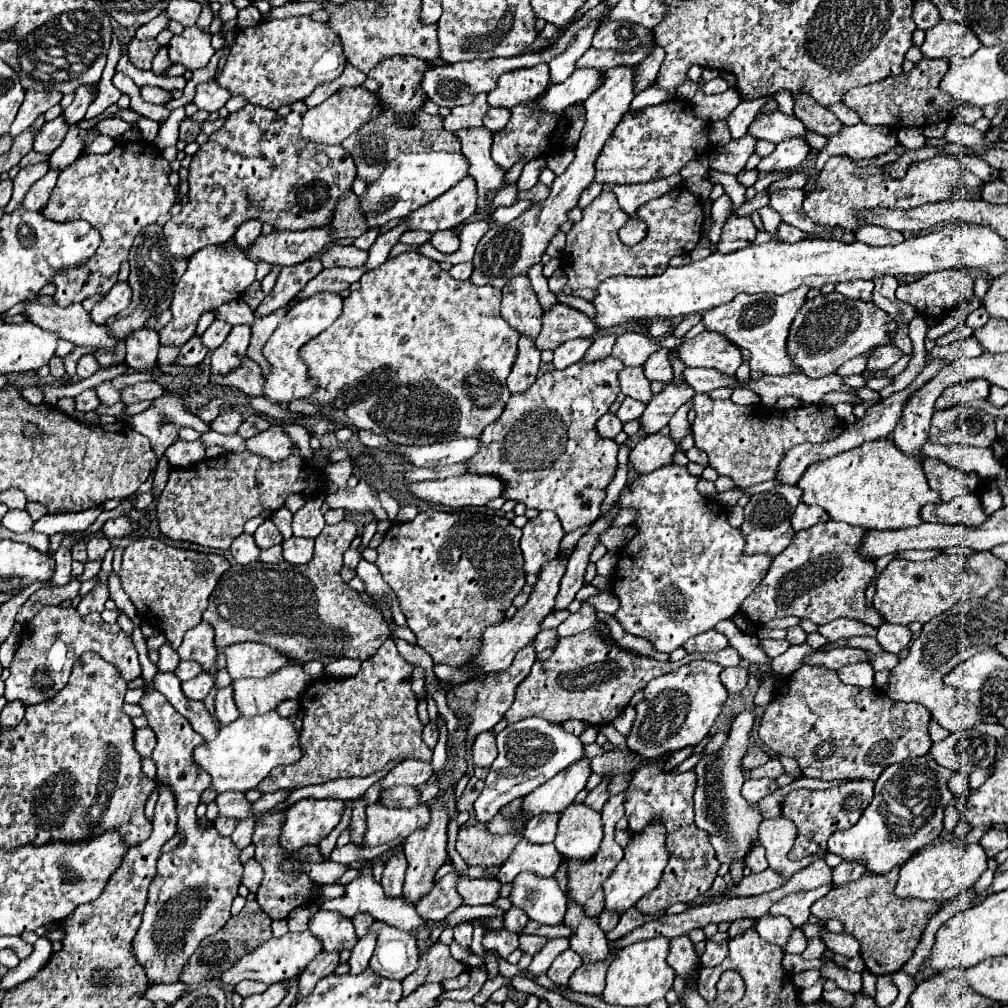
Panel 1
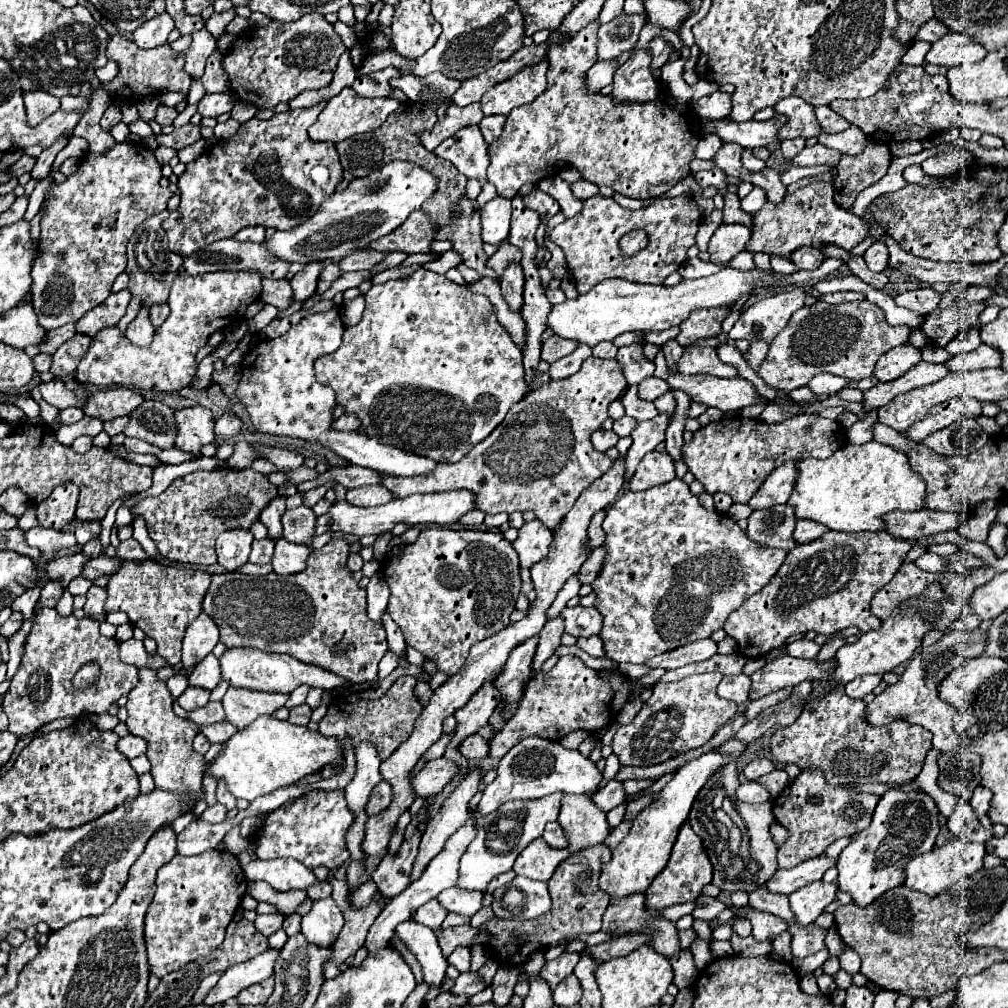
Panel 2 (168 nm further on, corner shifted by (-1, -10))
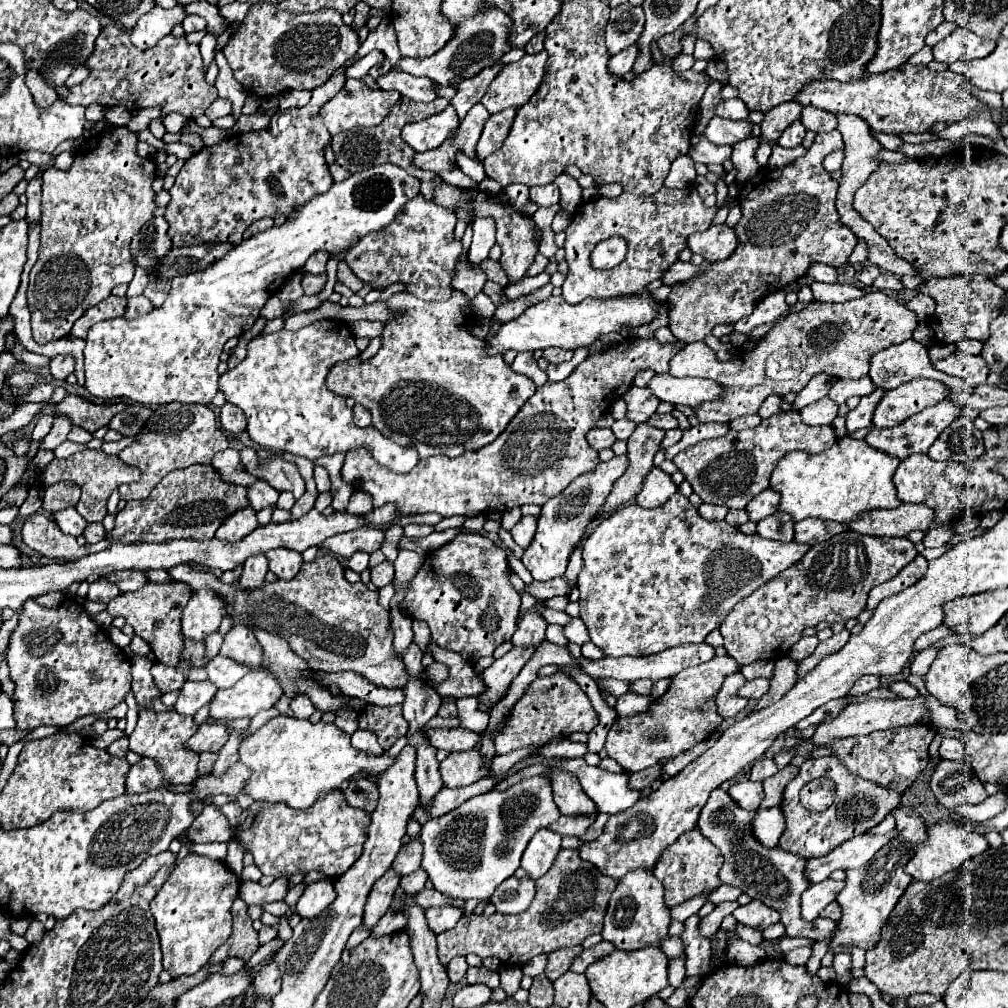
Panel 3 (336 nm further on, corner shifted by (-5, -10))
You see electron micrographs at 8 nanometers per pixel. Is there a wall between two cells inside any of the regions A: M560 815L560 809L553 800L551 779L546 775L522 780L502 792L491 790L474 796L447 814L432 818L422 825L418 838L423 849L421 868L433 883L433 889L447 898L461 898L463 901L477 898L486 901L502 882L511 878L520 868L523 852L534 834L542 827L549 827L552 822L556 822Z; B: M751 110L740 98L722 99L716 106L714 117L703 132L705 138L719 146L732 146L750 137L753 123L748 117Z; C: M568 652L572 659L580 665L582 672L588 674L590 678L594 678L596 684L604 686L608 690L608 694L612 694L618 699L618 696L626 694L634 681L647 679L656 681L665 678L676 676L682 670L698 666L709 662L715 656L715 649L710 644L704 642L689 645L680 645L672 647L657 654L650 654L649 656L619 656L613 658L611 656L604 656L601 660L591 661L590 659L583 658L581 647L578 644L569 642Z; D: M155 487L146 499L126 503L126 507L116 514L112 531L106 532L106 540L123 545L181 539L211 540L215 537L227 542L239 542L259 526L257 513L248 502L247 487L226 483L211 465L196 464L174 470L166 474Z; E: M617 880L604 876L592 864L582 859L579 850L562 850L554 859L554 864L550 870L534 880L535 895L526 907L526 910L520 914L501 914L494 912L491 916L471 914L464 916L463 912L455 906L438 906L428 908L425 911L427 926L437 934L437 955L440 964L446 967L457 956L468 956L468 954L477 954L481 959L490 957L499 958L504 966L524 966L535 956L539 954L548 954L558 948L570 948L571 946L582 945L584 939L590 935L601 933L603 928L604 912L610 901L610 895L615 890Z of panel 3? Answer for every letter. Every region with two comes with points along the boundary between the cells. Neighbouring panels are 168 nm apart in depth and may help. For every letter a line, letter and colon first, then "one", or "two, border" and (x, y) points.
A: one
B: two, border (716, 115), (730, 120), (748, 120)
C: two, border (595, 681), (599, 677), (614, 677), (621, 680), (625, 679), (631, 683)
D: two, border (248, 506), (231, 513), (215, 530), (215, 536)
E: two, border (462, 914), (450, 929), (441, 931), (437, 935)

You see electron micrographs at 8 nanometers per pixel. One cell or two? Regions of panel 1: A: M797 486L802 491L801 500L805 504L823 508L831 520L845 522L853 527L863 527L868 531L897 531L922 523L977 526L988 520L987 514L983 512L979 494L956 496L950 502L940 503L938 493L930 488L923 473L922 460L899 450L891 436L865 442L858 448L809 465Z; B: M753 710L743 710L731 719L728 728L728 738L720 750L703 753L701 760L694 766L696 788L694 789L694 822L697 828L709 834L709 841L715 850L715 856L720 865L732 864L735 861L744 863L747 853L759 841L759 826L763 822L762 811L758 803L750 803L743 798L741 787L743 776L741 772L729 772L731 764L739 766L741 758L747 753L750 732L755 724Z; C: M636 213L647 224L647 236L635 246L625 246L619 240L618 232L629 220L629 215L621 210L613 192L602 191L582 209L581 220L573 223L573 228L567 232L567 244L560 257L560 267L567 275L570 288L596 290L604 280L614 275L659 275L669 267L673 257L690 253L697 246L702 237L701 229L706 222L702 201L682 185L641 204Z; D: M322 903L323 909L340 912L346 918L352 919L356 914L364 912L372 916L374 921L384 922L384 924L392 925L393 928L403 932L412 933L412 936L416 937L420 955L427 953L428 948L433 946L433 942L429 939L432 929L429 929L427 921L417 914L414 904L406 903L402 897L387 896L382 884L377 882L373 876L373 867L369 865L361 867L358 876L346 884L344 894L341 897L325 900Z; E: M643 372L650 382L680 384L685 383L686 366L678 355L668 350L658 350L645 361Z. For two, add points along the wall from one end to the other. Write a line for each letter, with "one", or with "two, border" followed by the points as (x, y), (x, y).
A: two, border (939, 503), (927, 503), (919, 511), (922, 522)
B: one
C: one
D: one
E: two, border (669, 351), (667, 359), (672, 369), (672, 378), (669, 380)

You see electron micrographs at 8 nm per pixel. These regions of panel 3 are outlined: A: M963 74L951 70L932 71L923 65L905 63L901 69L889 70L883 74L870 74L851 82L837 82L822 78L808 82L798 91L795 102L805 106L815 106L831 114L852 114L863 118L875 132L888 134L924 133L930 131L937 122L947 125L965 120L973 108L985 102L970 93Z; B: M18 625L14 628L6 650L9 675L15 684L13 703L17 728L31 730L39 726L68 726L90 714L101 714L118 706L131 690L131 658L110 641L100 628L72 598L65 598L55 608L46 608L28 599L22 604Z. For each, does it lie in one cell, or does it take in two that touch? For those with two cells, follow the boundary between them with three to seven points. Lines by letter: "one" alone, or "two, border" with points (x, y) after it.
A: one
B: one

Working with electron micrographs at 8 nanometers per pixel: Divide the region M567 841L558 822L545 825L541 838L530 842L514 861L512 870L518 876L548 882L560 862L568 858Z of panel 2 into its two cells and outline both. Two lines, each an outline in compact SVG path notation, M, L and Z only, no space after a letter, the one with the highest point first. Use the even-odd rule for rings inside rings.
M557 821L546 824L541 837L547 846L555 849L567 848L565 835Z
M538 838L526 846L514 861L512 870L518 876L548 882L553 878L560 862L568 858L567 848L555 849Z

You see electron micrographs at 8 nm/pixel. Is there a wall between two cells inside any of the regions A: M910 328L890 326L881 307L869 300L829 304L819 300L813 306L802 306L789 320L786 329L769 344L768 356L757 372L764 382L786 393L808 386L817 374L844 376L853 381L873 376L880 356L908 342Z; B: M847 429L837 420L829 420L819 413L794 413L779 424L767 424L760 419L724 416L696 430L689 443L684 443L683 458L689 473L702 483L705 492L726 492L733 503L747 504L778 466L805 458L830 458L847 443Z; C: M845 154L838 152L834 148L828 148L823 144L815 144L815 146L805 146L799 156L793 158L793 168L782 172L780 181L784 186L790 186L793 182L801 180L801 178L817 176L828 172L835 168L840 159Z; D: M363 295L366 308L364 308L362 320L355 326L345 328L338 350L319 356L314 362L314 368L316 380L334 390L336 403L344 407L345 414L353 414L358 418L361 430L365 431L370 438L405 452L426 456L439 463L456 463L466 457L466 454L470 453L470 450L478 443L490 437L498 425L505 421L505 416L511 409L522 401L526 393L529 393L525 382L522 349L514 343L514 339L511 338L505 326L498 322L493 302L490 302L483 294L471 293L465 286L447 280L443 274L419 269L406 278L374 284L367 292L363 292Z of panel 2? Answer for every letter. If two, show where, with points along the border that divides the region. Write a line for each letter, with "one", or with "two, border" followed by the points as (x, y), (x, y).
A: one
B: one
C: two, border (793, 165), (825, 164), (830, 169)
D: one

